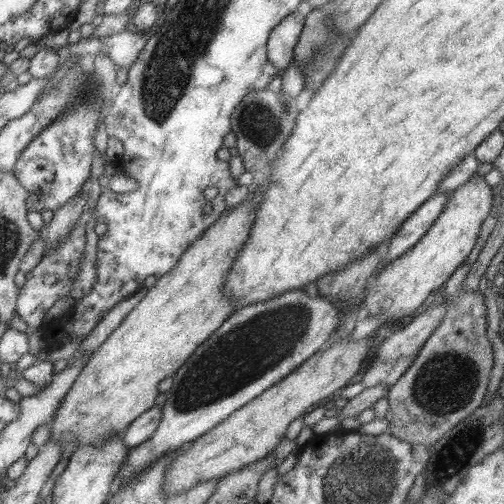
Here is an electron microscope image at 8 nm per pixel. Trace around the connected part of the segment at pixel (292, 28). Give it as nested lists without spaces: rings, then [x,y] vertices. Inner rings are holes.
[[[293,11],[271,29],[267,39],[266,56],[278,70],[286,68],[293,58],[293,48],[301,34],[303,22],[303,16]]]

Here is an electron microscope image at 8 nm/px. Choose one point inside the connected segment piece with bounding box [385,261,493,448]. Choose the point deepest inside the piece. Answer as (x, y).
(446, 381)

